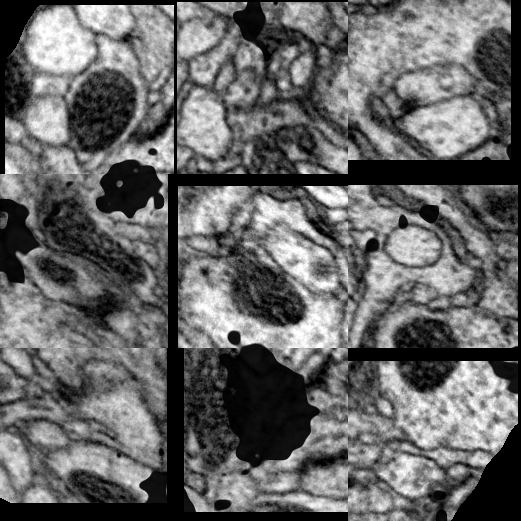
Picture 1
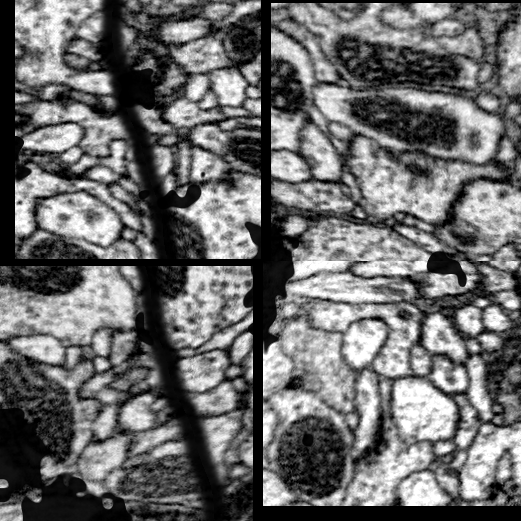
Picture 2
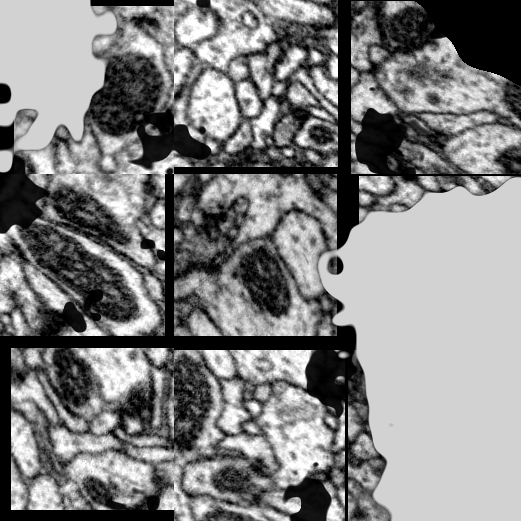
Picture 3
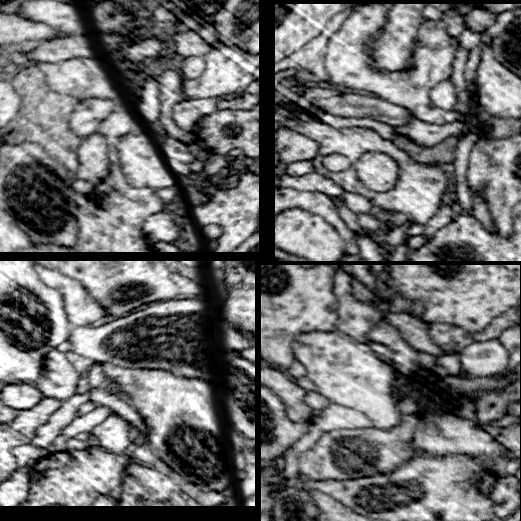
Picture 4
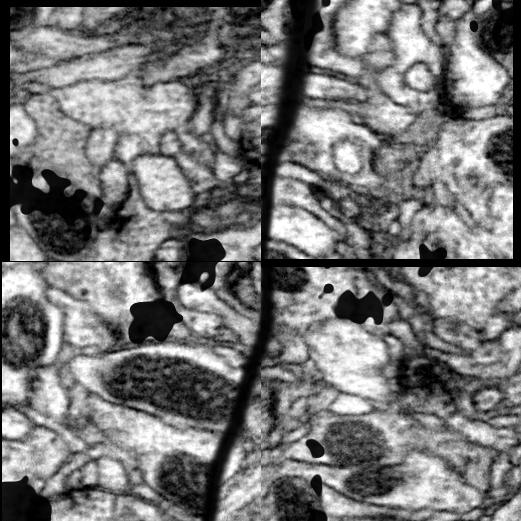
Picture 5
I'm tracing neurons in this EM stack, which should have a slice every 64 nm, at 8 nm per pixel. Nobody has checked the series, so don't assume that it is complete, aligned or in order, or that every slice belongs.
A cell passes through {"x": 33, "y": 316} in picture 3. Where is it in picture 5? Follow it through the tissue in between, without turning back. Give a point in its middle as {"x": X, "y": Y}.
{"x": 113, "y": 476}

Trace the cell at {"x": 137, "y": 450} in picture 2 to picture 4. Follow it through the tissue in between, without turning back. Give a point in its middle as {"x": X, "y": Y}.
{"x": 436, "y": 435}

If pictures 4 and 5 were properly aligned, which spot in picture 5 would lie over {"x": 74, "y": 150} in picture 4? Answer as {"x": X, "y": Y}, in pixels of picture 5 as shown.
{"x": 95, "y": 176}

